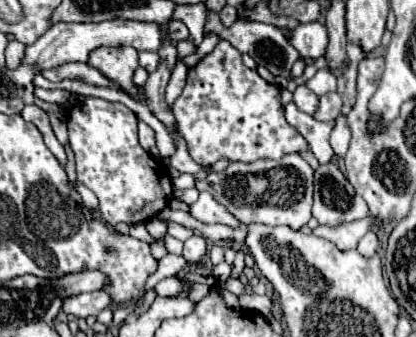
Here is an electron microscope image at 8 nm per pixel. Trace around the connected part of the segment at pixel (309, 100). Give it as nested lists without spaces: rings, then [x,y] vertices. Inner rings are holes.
[[[299,85],[299,87],[295,89],[293,101],[295,101],[295,105],[297,105],[303,113],[309,113],[309,115],[313,115],[313,113],[319,109],[319,97],[317,97],[311,89],[307,89],[305,85]]]

